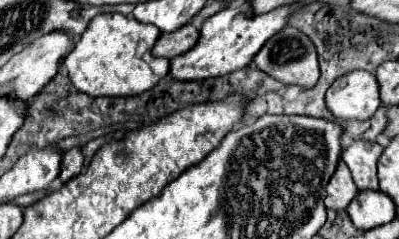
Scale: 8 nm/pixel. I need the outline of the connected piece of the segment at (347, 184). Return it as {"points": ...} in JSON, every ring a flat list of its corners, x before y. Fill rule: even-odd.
{"points":[[340,160,338,162,338,168,334,172,334,176,330,178,328,186,326,186,326,198,324,198,324,204,326,208,330,210,346,210,346,206,350,204,350,200,358,194,358,188,354,186,352,182,352,176,350,176,350,170,348,166]]}

